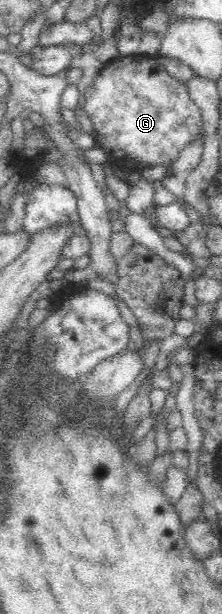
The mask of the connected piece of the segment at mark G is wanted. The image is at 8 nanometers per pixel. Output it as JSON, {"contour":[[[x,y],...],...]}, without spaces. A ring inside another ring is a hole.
{"contour":[[[136,53],[109,60],[81,96],[81,102],[91,119],[95,142],[105,151],[107,162],[113,169],[143,170],[155,166],[172,168],[180,152],[191,141],[203,141],[201,111],[191,99],[188,86],[171,76],[155,55]]]}

